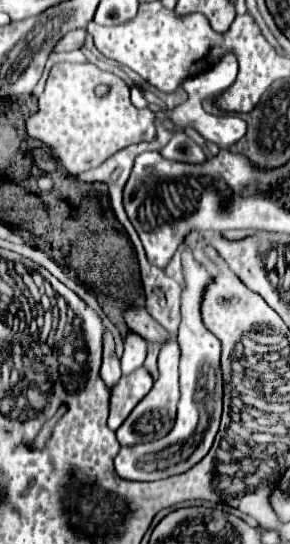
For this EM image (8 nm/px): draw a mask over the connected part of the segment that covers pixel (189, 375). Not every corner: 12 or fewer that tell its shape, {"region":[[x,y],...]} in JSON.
{"region":[[182,253],[180,403],[170,435],[122,447],[116,475],[194,467],[222,415],[220,341],[202,323],[210,273]]}

